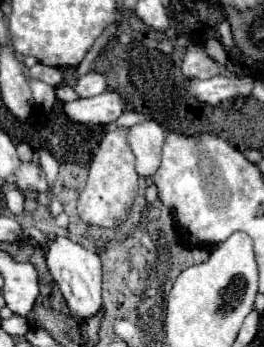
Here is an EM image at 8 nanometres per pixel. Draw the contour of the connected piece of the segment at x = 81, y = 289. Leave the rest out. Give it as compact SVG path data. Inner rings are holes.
M50 237L46 259L48 259L48 269L54 281L60 285L60 291L72 315L78 319L94 317L100 309L100 285L102 285L100 257L92 249L86 249L68 237Z

